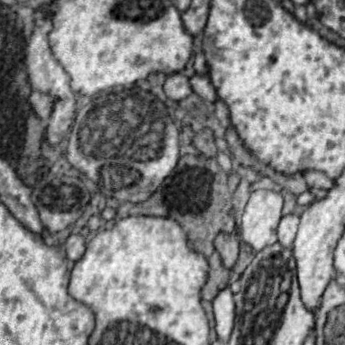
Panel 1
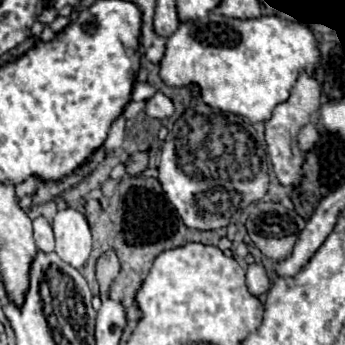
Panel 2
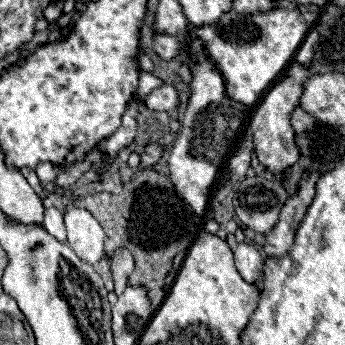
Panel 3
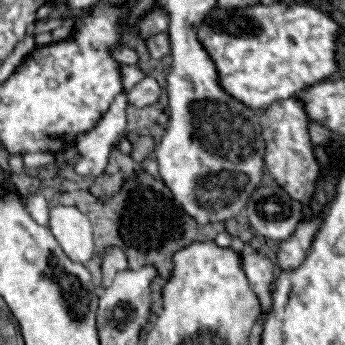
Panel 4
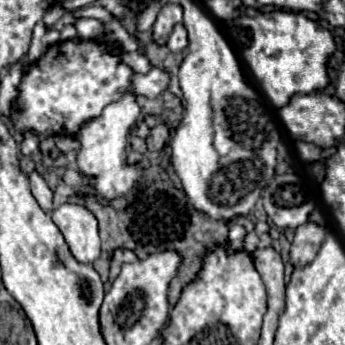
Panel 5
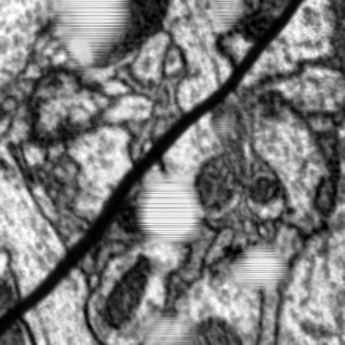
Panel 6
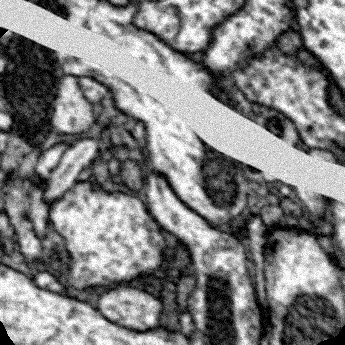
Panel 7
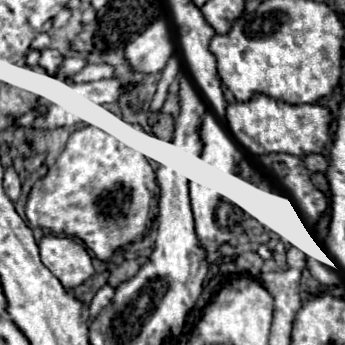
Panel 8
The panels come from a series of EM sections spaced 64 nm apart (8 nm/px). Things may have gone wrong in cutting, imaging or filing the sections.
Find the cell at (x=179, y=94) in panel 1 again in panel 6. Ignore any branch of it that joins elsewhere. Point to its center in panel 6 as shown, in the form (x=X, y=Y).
(x=131, y=108)

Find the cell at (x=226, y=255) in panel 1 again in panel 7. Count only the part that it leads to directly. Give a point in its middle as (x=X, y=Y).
(x=187, y=284)

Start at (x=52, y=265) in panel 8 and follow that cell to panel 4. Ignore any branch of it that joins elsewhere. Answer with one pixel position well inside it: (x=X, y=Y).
(x=77, y=238)

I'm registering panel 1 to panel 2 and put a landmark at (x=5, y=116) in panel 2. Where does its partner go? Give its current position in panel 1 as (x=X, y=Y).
(x=336, y=105)

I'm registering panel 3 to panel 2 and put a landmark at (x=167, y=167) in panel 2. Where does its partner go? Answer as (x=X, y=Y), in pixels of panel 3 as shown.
(x=179, y=159)

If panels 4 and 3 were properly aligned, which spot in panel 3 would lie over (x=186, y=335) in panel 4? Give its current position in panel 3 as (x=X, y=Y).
(x=177, y=330)

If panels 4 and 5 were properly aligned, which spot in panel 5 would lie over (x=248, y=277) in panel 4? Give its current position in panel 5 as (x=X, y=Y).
(x=260, y=269)

